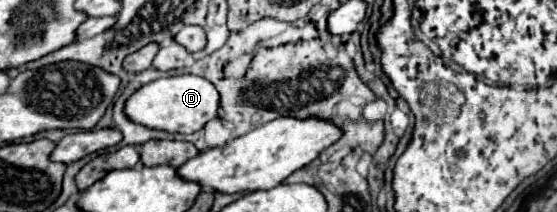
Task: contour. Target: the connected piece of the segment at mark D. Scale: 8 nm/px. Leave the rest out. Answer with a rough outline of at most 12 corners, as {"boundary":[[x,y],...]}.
{"boundary":[[198,75],[156,79],[126,115],[168,133],[196,133],[220,93]]}

